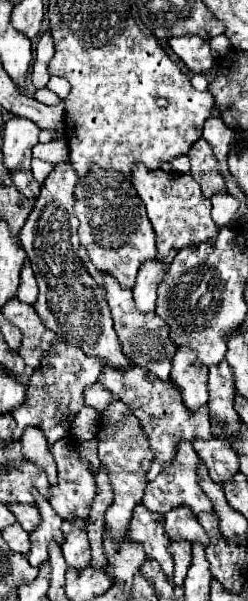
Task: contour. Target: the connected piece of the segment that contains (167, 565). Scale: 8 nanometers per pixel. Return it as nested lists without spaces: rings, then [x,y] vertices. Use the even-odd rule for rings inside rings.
[[[138,503],[134,507],[134,515],[128,527],[128,535],[142,543],[146,557],[156,559],[162,567],[162,571],[168,575],[170,579],[170,571],[174,569],[174,561],[170,559],[168,553],[168,537],[164,531],[164,515],[158,515],[150,509],[146,509],[142,503]]]

